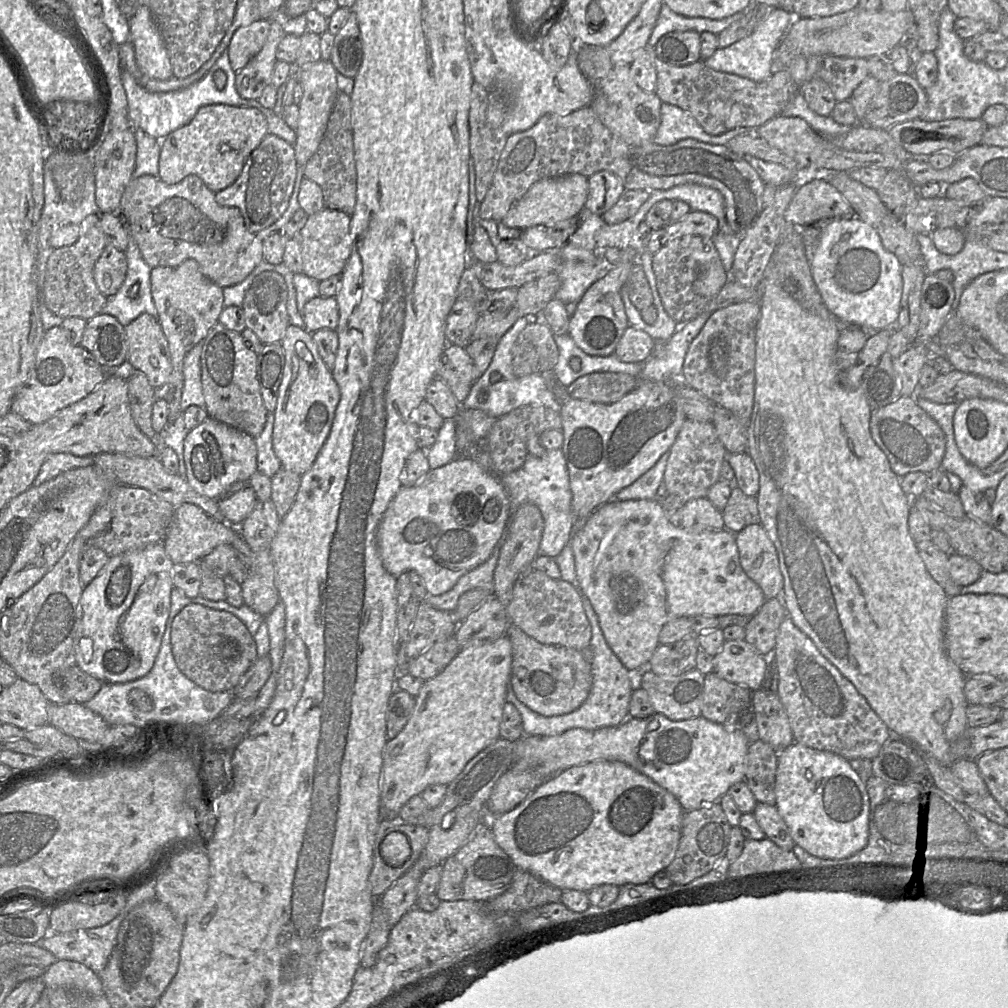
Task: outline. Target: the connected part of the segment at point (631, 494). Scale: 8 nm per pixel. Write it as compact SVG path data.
M669 451L664 453L652 468L634 483L619 491L614 498L616 500L655 499L657 490L662 481L664 481L664 473L669 455Z

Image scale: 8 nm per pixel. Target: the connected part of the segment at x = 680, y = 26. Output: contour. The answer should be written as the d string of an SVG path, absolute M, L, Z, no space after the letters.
M663 2L657 21L649 37L647 47L654 47L661 36L673 31L692 30L699 34L707 31L718 35L744 15L745 12L740 11L721 19L688 17L675 13Z

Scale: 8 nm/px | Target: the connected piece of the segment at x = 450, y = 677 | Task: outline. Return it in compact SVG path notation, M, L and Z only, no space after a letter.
M504 635L494 641L473 641L472 643L461 647L459 653L450 662L450 664L435 677L423 682L423 685L415 697L415 706L413 713L404 728L393 739L389 739L383 750L382 766L382 785L380 800L382 810L386 815L398 816L402 806L413 796L420 795L423 790L432 784L448 785L453 781L465 768L467 763L474 758L479 752L500 738L500 723L502 720L503 707L506 703L507 684L511 677L512 668L512 645L507 635Z

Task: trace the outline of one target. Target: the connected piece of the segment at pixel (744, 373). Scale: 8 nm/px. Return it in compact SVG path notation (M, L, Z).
M759 301L735 303L714 311L687 351L682 382L704 394L715 405L731 410L748 423L755 393L756 326Z

